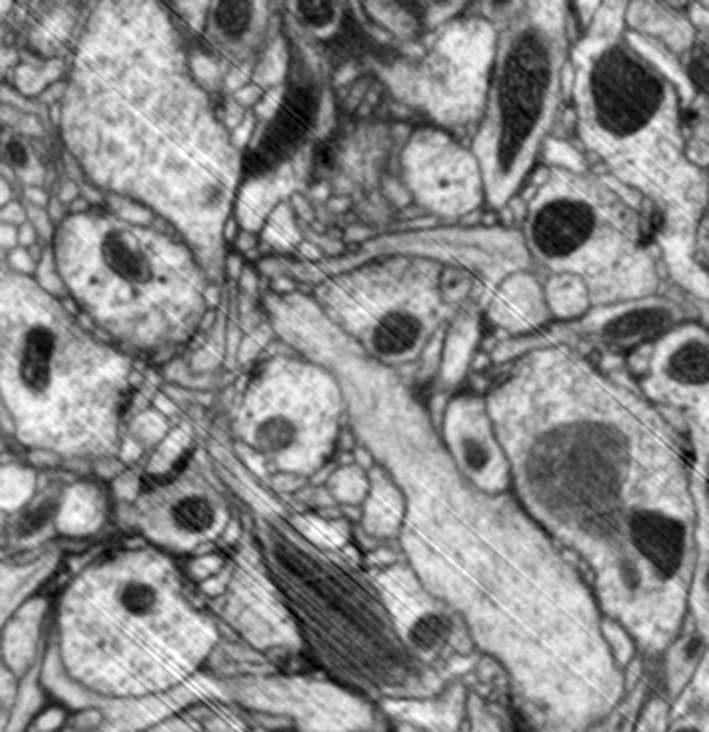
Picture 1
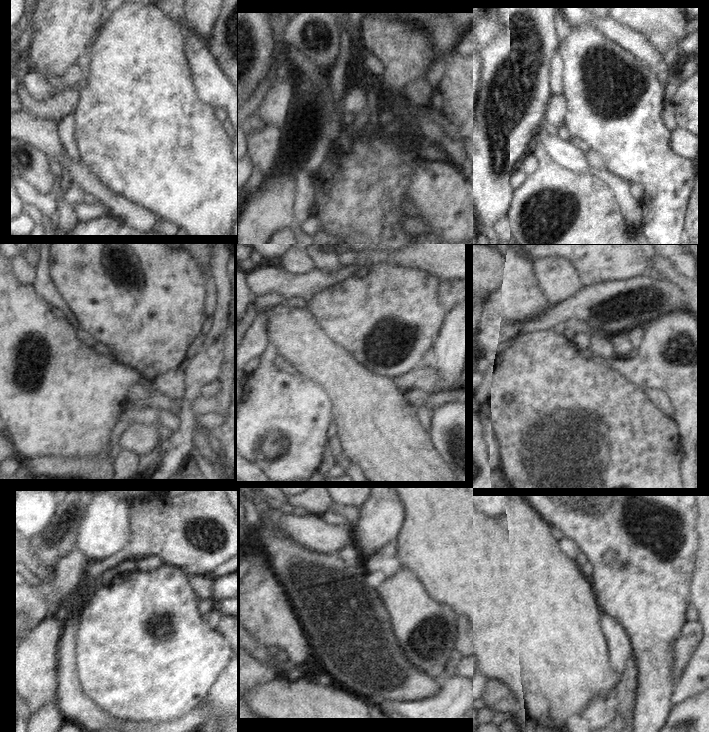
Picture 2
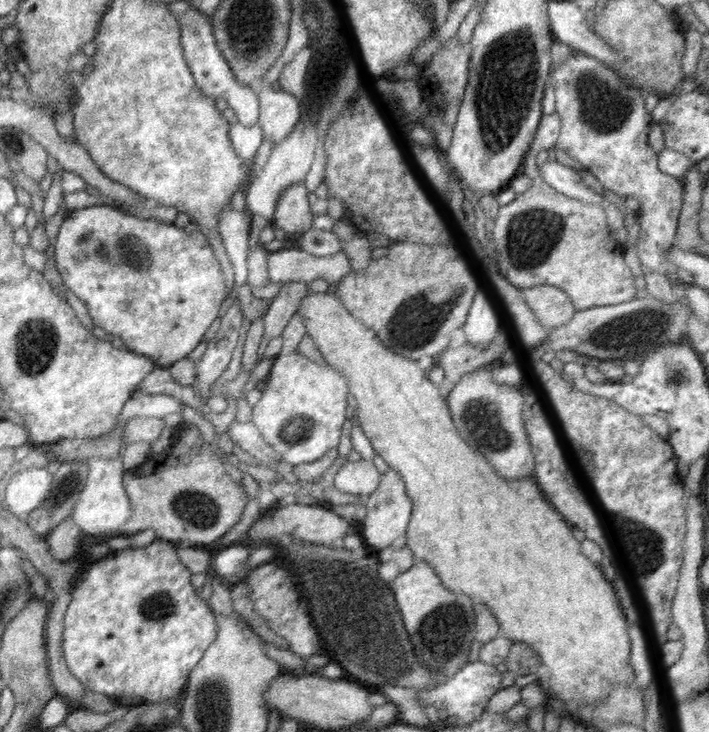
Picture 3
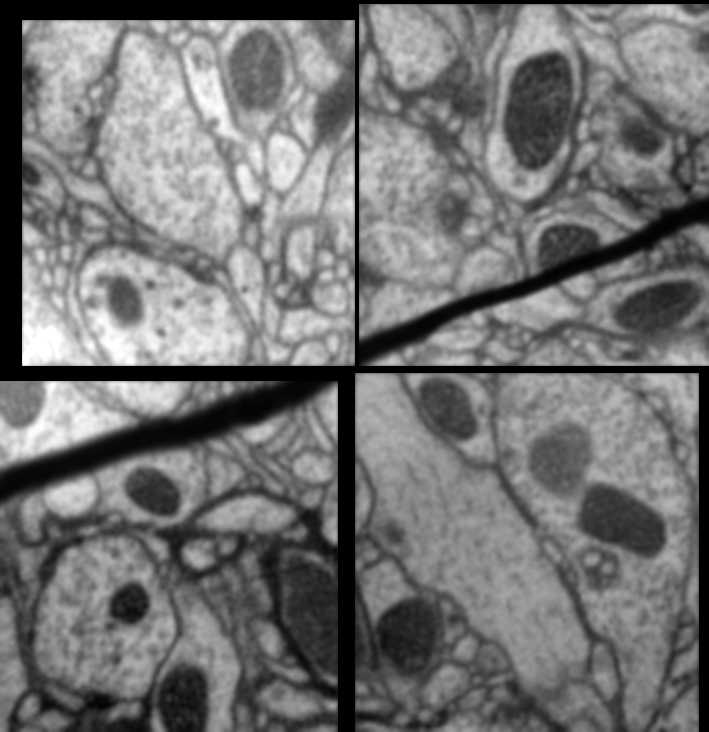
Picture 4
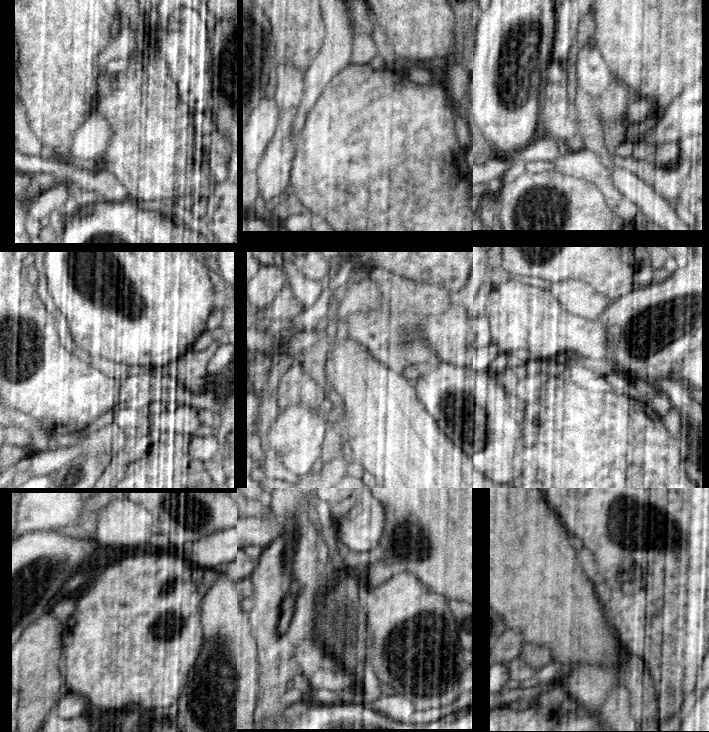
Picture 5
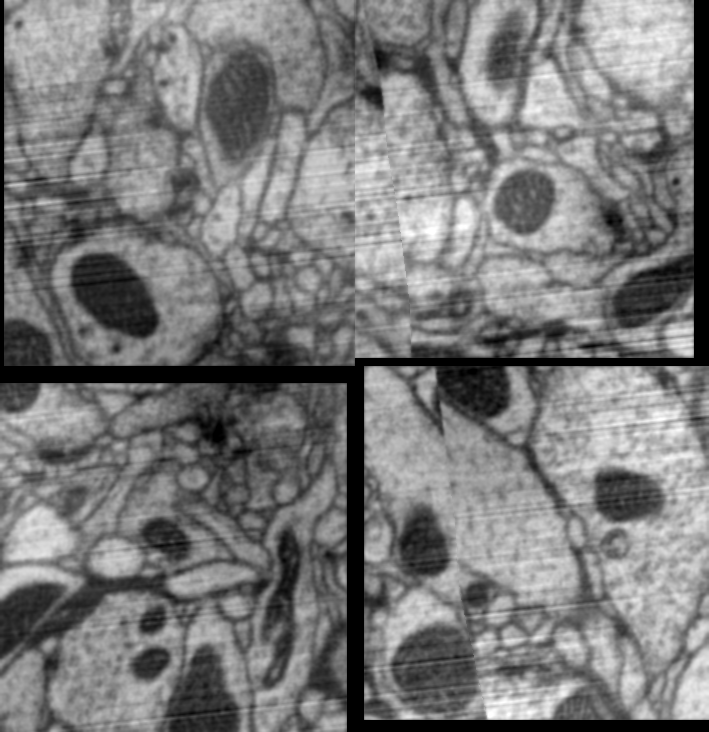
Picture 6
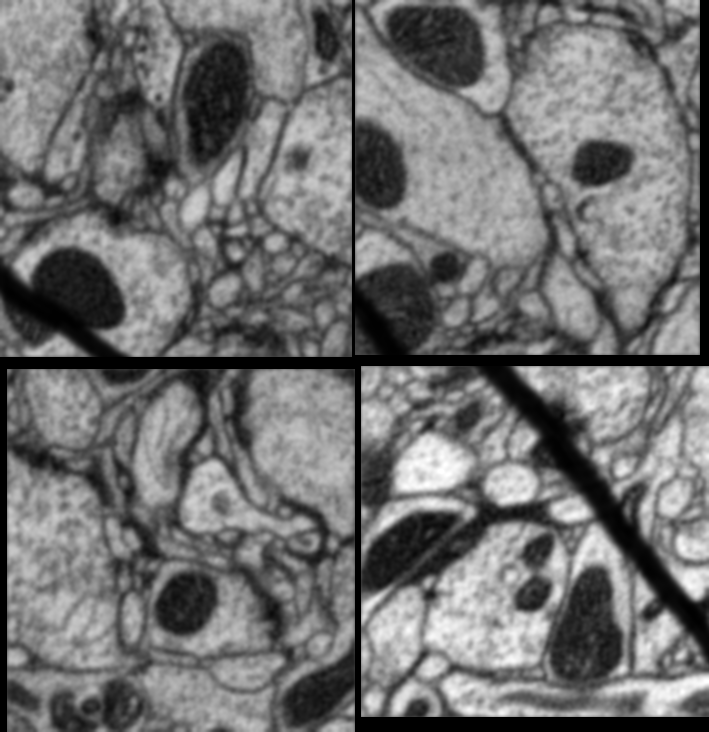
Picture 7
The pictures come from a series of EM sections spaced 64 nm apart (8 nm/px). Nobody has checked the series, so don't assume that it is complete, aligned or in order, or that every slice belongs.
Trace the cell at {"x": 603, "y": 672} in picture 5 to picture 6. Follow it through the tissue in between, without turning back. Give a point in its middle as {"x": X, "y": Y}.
{"x": 568, "y": 639}

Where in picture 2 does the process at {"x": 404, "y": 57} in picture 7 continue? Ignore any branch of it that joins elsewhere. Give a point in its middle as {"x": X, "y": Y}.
{"x": 460, "y": 432}

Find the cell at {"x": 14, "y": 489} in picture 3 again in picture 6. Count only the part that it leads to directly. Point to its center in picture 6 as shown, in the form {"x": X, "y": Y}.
{"x": 43, "y": 534}

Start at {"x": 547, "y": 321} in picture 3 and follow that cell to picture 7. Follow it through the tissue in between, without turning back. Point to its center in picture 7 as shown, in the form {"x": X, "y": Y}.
{"x": 246, "y": 673}

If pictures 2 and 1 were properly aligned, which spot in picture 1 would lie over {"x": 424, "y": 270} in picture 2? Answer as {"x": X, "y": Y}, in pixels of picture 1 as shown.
{"x": 431, "y": 259}

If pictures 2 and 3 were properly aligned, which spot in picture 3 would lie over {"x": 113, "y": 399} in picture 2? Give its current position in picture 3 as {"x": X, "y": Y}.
{"x": 124, "y": 386}

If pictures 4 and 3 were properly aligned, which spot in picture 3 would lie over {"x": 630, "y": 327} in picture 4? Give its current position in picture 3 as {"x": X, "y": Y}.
{"x": 612, "y": 351}

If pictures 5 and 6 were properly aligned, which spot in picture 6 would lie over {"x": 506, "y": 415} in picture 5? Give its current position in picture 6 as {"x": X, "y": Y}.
{"x": 519, "y": 379}

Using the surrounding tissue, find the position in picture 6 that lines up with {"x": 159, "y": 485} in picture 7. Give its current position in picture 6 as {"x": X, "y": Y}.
{"x": 492, "y": 85}

